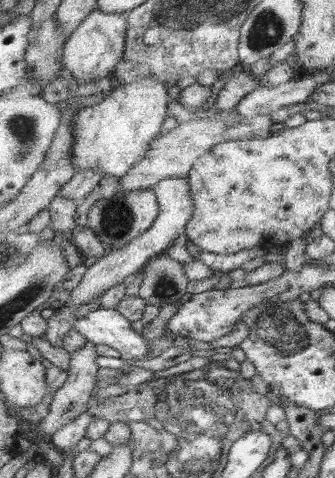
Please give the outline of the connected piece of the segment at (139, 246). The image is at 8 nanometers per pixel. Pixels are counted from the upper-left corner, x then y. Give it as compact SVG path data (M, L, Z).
M187 177L168 178L156 184L153 189L160 205L160 214L156 218L156 223L144 234L140 234L138 238L134 238L128 244L124 244L122 248L110 250L110 253L98 260L93 267L86 269L77 287L70 292L70 301L66 303L66 308L72 311L78 310L80 306L90 304L93 301L93 297L98 294L103 295L105 291L112 289L114 285L120 285L128 275L139 274L152 259L160 256L174 245L174 241L180 235L186 234L188 221L192 219L194 209L196 209L190 180Z

